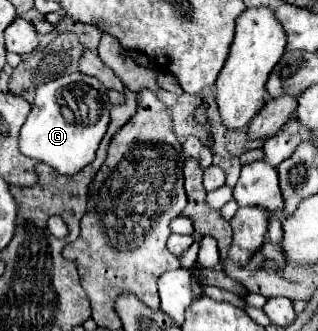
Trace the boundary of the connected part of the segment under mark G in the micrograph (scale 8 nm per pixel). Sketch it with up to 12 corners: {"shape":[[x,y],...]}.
{"shape":[[72,72],[36,88],[22,154],[72,176],[110,124],[106,88]]}

